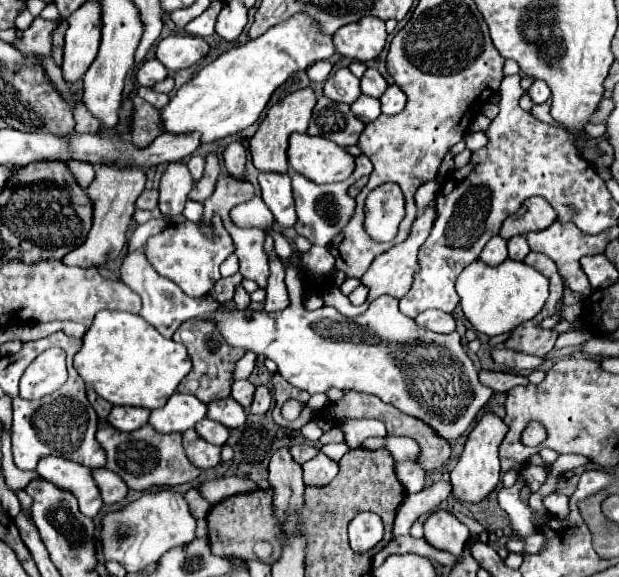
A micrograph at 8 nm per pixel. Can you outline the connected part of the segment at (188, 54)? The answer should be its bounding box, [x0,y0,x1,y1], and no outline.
[156,35,208,71]

